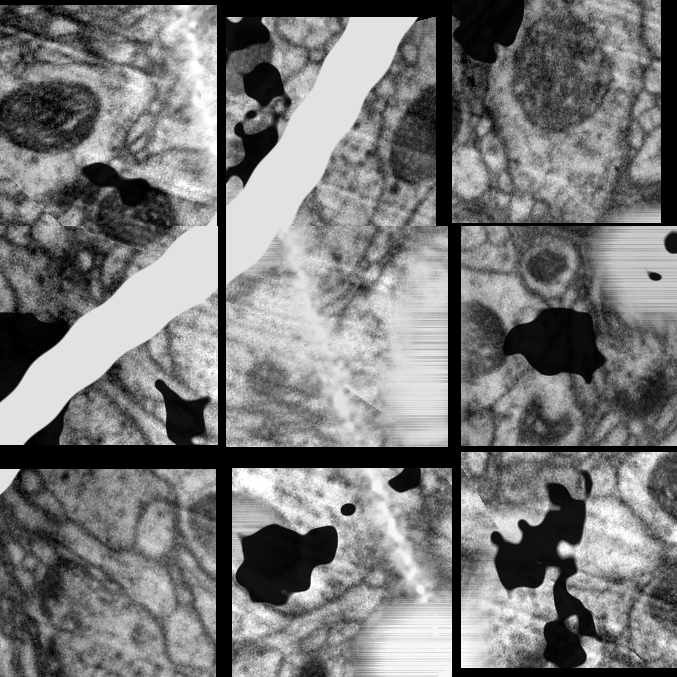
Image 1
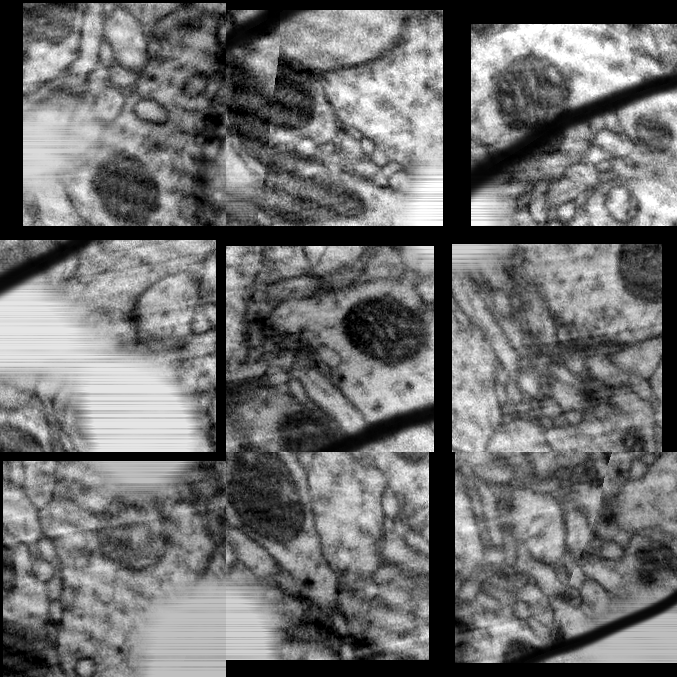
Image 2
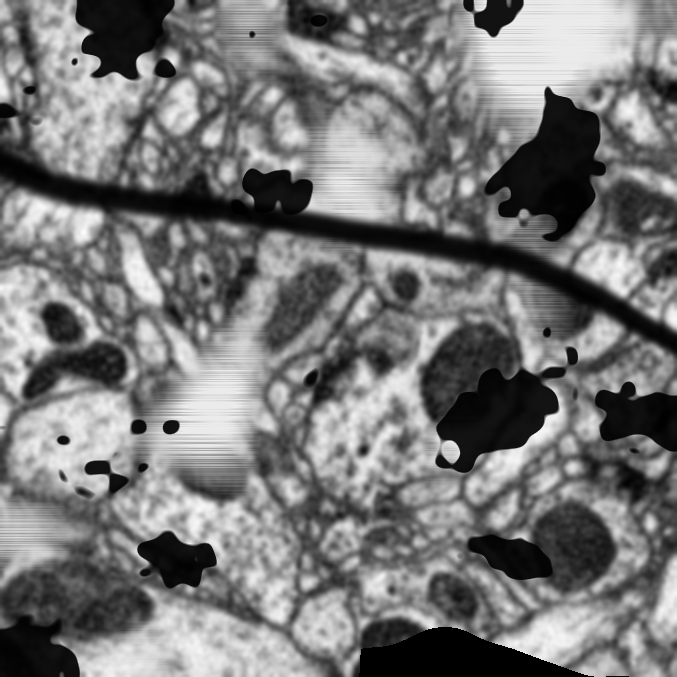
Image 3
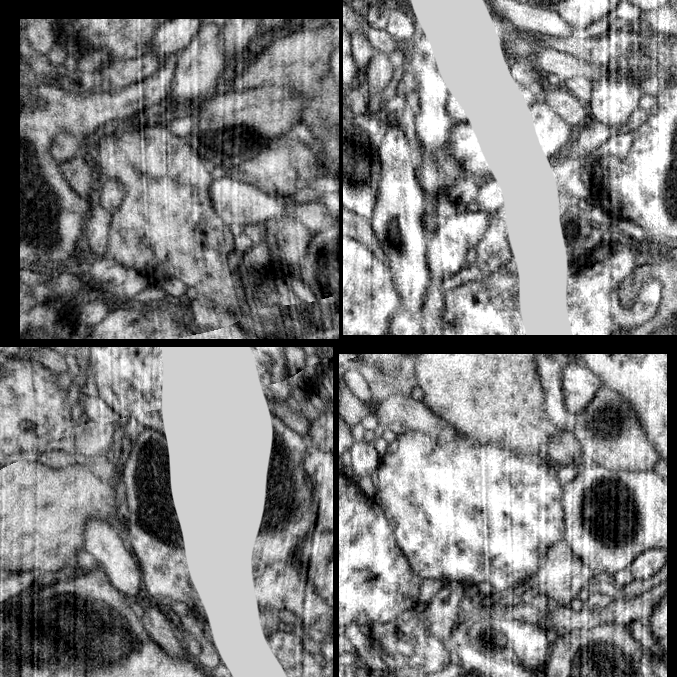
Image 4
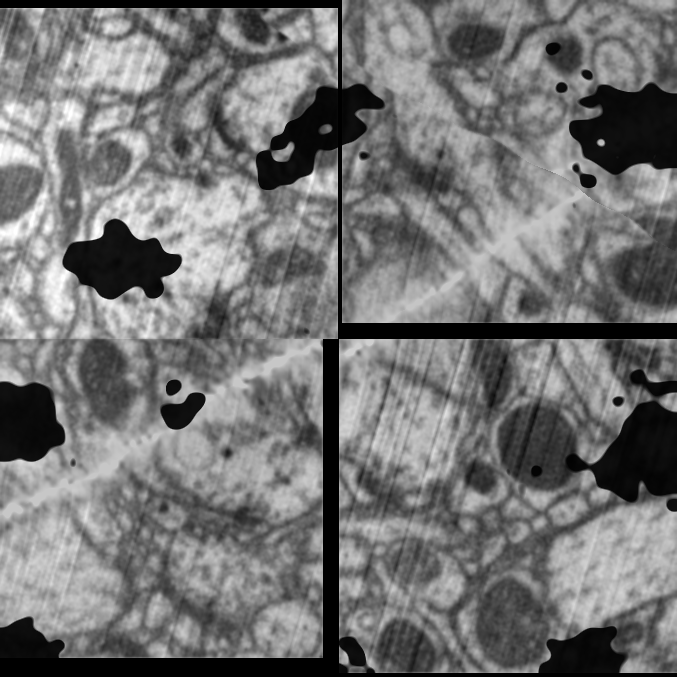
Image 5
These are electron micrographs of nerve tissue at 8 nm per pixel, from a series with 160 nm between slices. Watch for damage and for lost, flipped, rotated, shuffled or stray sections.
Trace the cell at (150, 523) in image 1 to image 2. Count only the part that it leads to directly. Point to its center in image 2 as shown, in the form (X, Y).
(127, 35)

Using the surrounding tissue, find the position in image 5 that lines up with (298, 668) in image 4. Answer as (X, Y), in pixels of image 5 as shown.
(190, 567)

